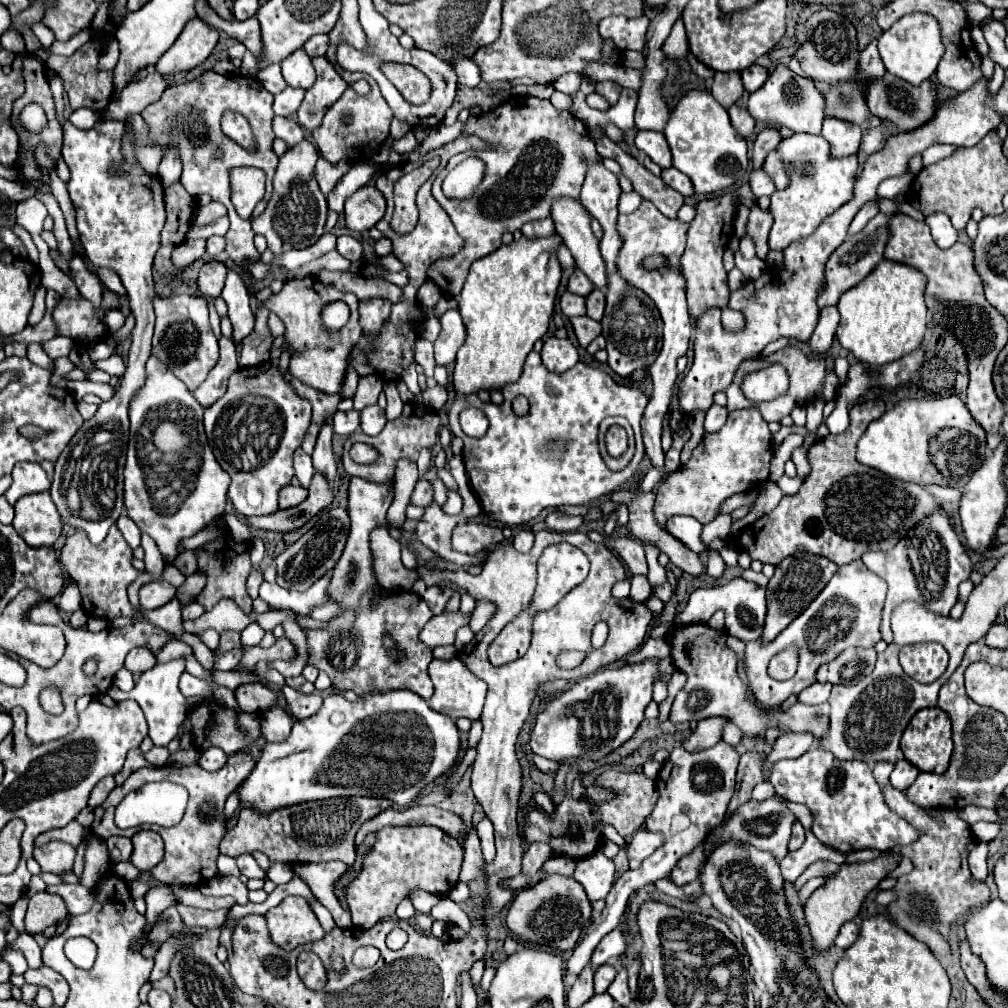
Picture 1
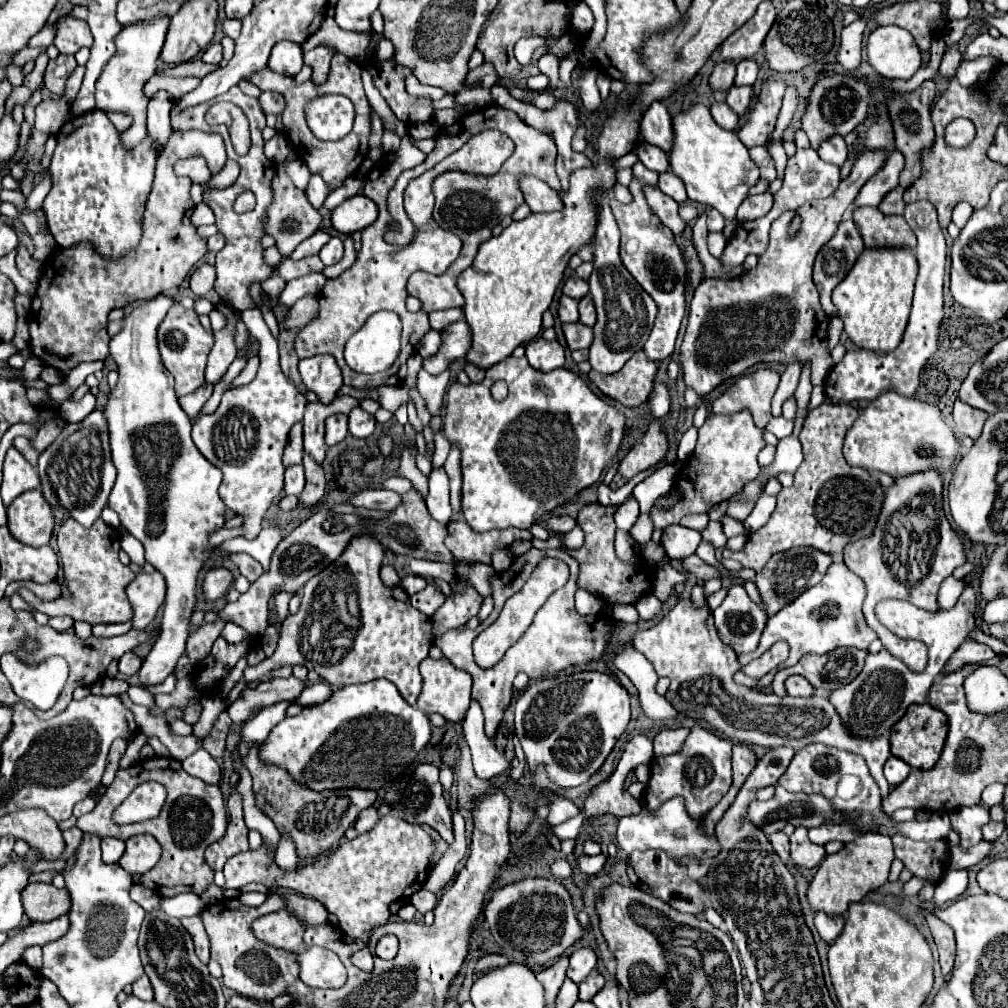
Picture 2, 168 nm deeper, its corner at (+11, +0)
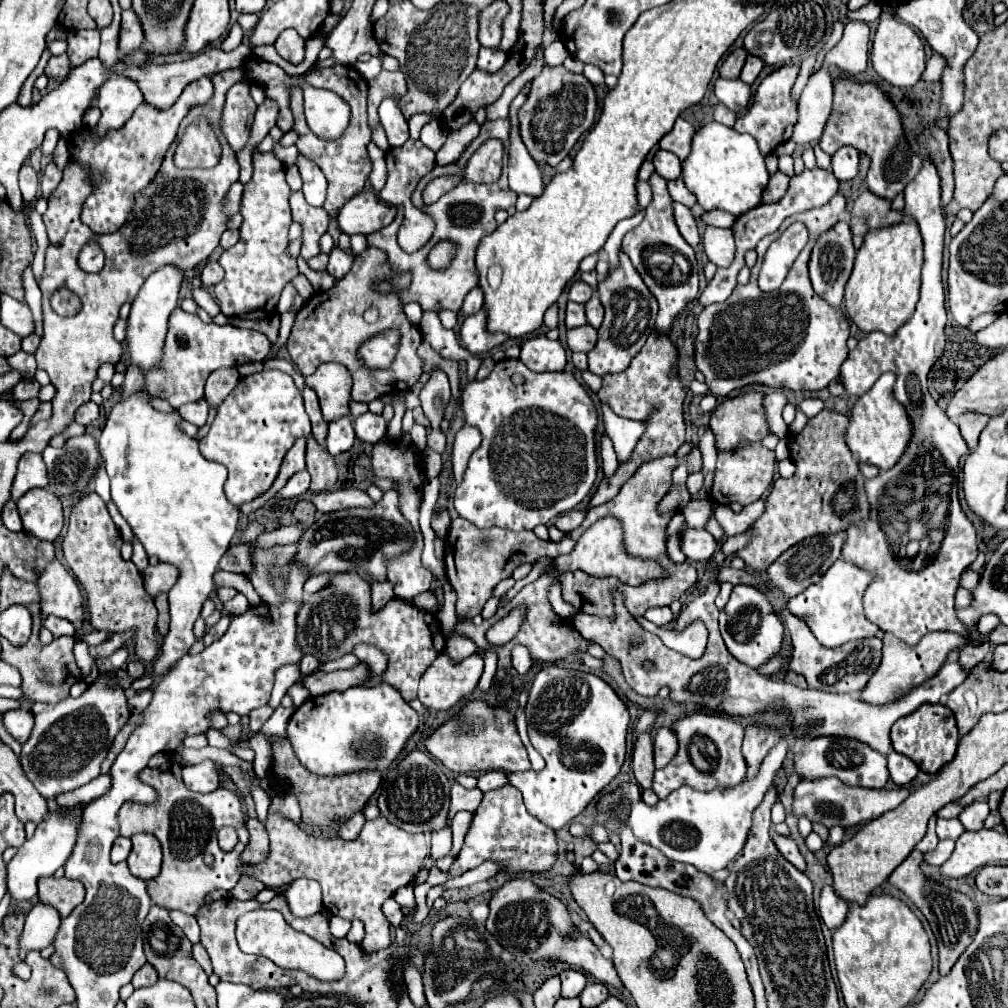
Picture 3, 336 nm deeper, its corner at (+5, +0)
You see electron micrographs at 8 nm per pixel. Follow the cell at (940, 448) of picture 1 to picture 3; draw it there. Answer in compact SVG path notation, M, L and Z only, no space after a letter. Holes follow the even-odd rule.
M885 372L857 402L849 412L849 426L845 432L845 444L853 452L853 456L865 464L873 464L879 470L889 470L897 464L901 454L905 452L911 438L911 420L905 408L893 398L891 390L895 384L895 374Z

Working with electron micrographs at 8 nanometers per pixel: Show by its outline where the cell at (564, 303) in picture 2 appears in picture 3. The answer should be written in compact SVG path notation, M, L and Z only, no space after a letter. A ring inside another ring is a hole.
M567 302L567 318L565 318L565 326L567 326L567 328L577 328L577 326L583 326L583 324L587 324L583 304Z

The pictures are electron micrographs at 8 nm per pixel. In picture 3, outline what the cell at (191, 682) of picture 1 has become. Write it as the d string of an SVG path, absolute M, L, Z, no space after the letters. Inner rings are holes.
M143 690L139 694L135 694L133 698L129 698L129 708L131 712L143 712L143 708L147 708L147 704L151 702L151 690Z

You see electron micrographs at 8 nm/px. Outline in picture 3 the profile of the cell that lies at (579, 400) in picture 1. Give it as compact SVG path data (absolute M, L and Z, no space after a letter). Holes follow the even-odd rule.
M501 360L495 364L493 372L485 378L485 380L479 380L479 382L469 382L465 388L463 388L463 396L461 396L461 408L465 412L465 422L469 426L475 426L479 428L481 432L481 446L471 454L469 458L469 466L463 474L463 480L457 484L455 488L455 510L461 518L469 520L471 524L479 526L479 528L491 528L491 526L499 526L499 528L507 528L507 530L515 530L515 532L521 532L521 530L533 530L535 526L539 524L549 524L555 516L563 514L563 512L569 512L573 510L591 490L593 482L595 482L595 476L597 476L597 460L595 460L595 426L597 426L597 410L589 398L589 394L585 392L585 388L573 378L573 374L569 372L551 372L551 374L535 374L531 370L525 368L525 364L521 364L519 360ZM515 372L521 372L525 376L525 384L521 386L515 386L511 382L511 376Z

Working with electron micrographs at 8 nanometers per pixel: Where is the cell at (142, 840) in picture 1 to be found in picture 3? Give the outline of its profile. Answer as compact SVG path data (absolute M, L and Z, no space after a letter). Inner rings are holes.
M135 834L133 850L127 858L129 870L143 880L151 880L161 870L161 844L153 834Z

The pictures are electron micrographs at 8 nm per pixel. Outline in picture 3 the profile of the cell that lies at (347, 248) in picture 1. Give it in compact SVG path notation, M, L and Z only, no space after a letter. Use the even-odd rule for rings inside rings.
M335 248L331 254L329 254L329 266L327 266L327 272L335 278L335 280L341 280L349 270L351 270L351 264L353 264L353 256L343 252L341 248Z

